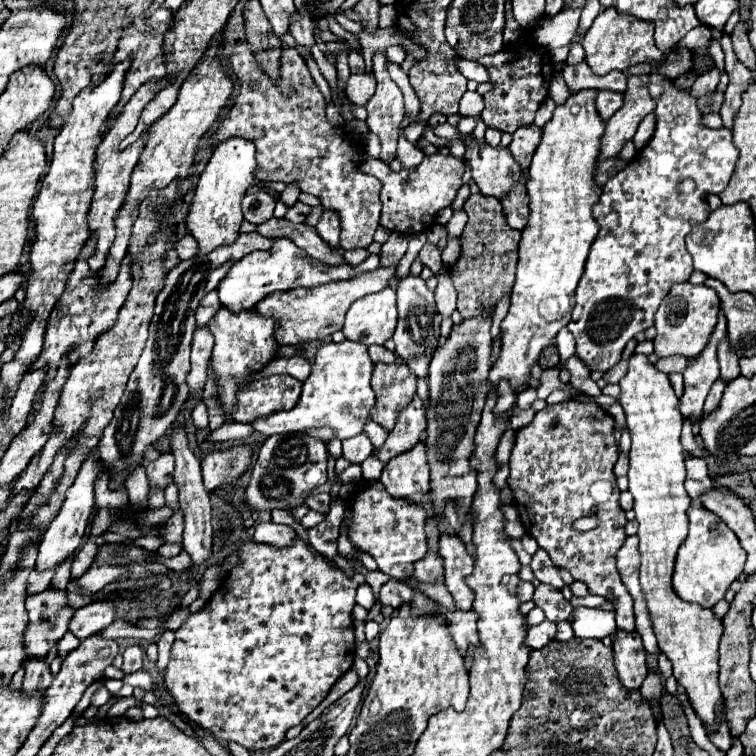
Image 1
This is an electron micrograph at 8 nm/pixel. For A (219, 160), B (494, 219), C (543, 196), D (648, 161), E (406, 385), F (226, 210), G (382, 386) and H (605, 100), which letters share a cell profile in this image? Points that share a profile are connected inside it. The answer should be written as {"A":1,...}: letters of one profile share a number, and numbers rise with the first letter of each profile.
{"A":1,"B":2,"C":3,"D":4,"E":5,"F":1,"G":5,"H":6}

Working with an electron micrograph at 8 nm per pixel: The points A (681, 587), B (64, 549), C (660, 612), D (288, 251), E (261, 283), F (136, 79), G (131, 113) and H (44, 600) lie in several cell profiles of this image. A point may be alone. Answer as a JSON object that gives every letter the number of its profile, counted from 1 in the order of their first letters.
{"A":1,"B":2,"C":3,"D":4,"E":4,"F":5,"G":6,"H":7}

